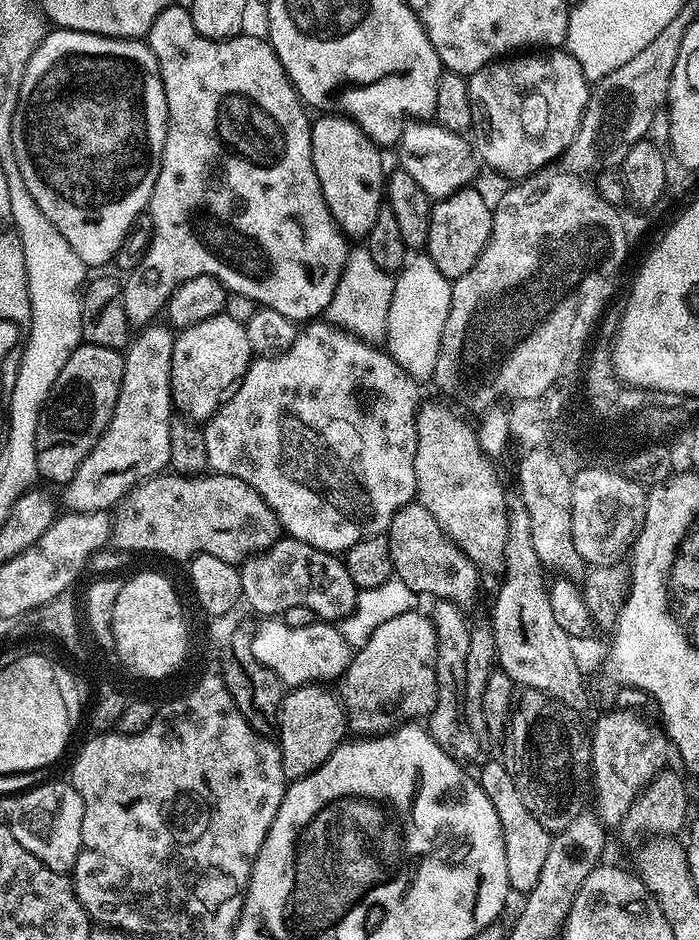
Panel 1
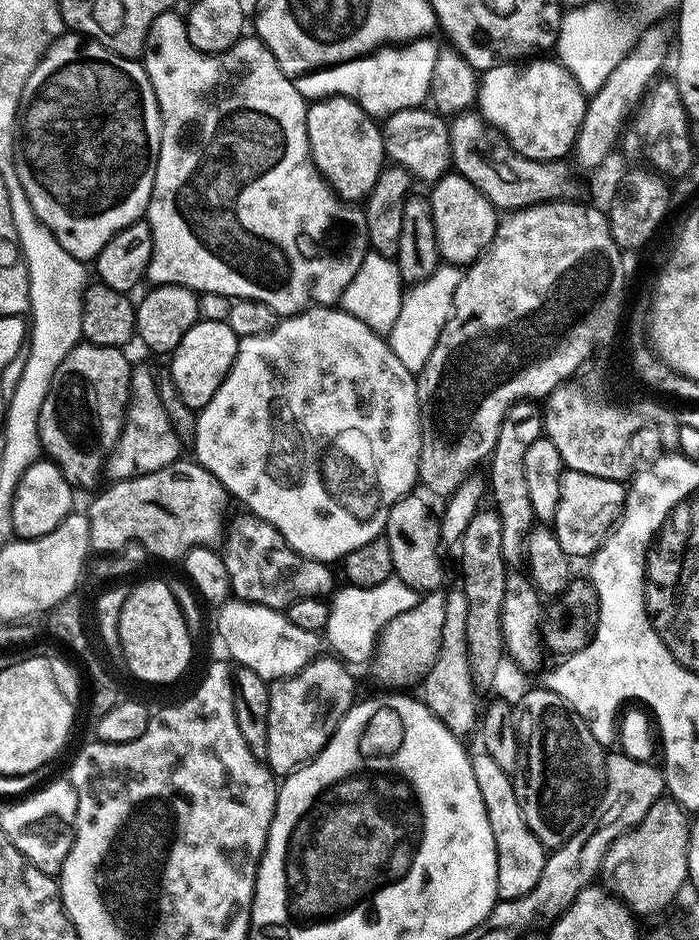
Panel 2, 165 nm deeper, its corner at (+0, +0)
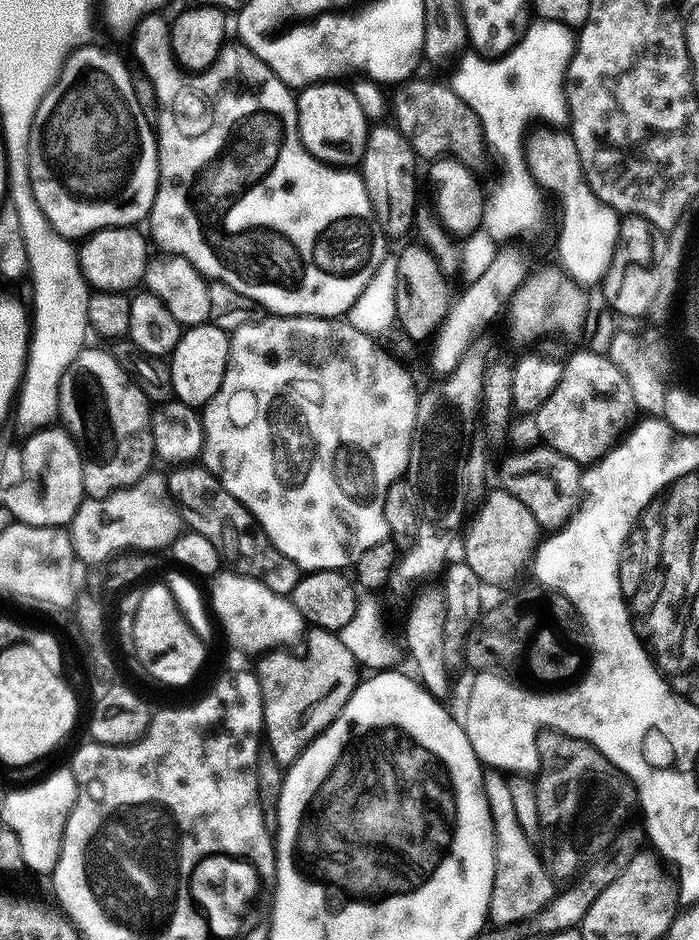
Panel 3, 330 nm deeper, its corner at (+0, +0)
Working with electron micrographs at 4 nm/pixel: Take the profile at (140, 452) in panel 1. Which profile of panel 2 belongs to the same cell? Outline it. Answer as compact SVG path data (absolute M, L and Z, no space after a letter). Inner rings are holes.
M139 366L133 367L132 398L128 402L128 417L124 420L124 433L120 436L120 442L108 460L107 475L112 475L111 479L117 481L162 470L175 460L181 459L180 445L182 439L175 432L166 409L162 406L153 373Z

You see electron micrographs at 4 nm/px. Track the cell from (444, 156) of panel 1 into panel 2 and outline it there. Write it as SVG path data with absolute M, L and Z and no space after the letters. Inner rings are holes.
M427 107L398 110L382 120L384 155L393 165L405 168L417 181L435 182L449 171L452 163L448 127L445 117Z

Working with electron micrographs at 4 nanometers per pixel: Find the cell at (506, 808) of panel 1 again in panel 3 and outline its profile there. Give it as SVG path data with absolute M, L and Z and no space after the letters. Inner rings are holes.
M487 769L482 776L483 792L488 802L493 821L494 842L496 850L495 888L532 888L532 913L535 915L552 900L556 886L547 872L539 851L536 852L528 836L527 829L520 824L514 805L512 784L499 769Z

